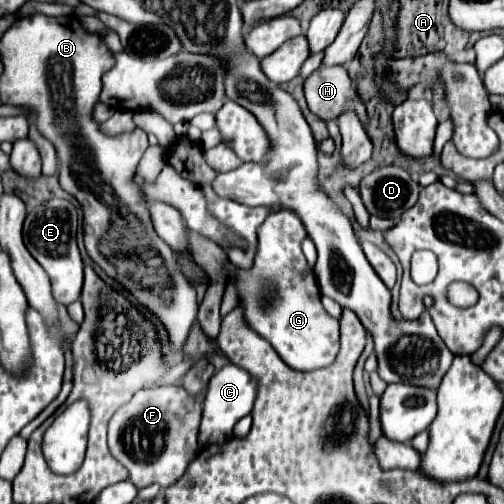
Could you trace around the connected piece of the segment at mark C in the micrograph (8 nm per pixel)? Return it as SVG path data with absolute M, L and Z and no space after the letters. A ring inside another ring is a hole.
M225 365L221 367L209 381L207 393L203 399L203 417L199 425L198 445L199 448L214 444L223 443L225 439L231 437L231 427L245 415L251 413L253 401L257 395L257 381L243 371L237 365Z

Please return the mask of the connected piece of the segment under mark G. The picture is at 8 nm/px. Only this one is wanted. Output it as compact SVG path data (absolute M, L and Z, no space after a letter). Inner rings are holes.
M277 211L273 219L267 219L261 225L261 235L257 235L257 253L251 269L239 269L233 263L227 263L227 277L235 277L239 299L245 305L245 321L267 339L279 357L297 371L313 371L327 367L335 361L339 353L339 319L331 319L321 305L321 293L317 289L314 272L309 268L307 259L301 251L301 241L307 237L307 231L301 219L293 211Z

